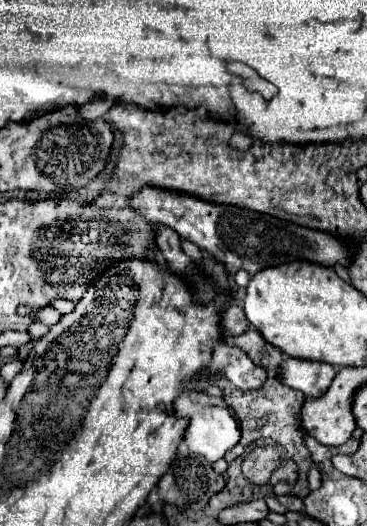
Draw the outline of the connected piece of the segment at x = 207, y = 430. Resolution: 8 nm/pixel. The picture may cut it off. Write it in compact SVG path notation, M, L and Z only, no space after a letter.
M184 391L174 401L174 413L176 417L188 419L188 427L184 431L184 443L192 453L206 457L210 463L224 457L228 449L232 449L240 441L240 423L236 413L226 407L224 403L214 405L214 397L200 393L200 391Z

